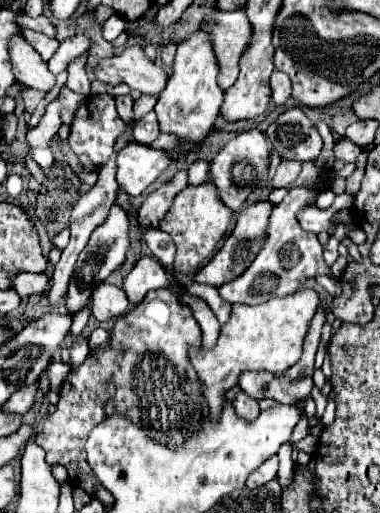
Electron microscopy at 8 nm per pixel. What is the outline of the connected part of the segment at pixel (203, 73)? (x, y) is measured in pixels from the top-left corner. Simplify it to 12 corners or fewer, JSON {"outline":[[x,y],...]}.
{"outline":[[209,34],[177,46],[155,104],[181,160],[201,146],[223,104]]}

